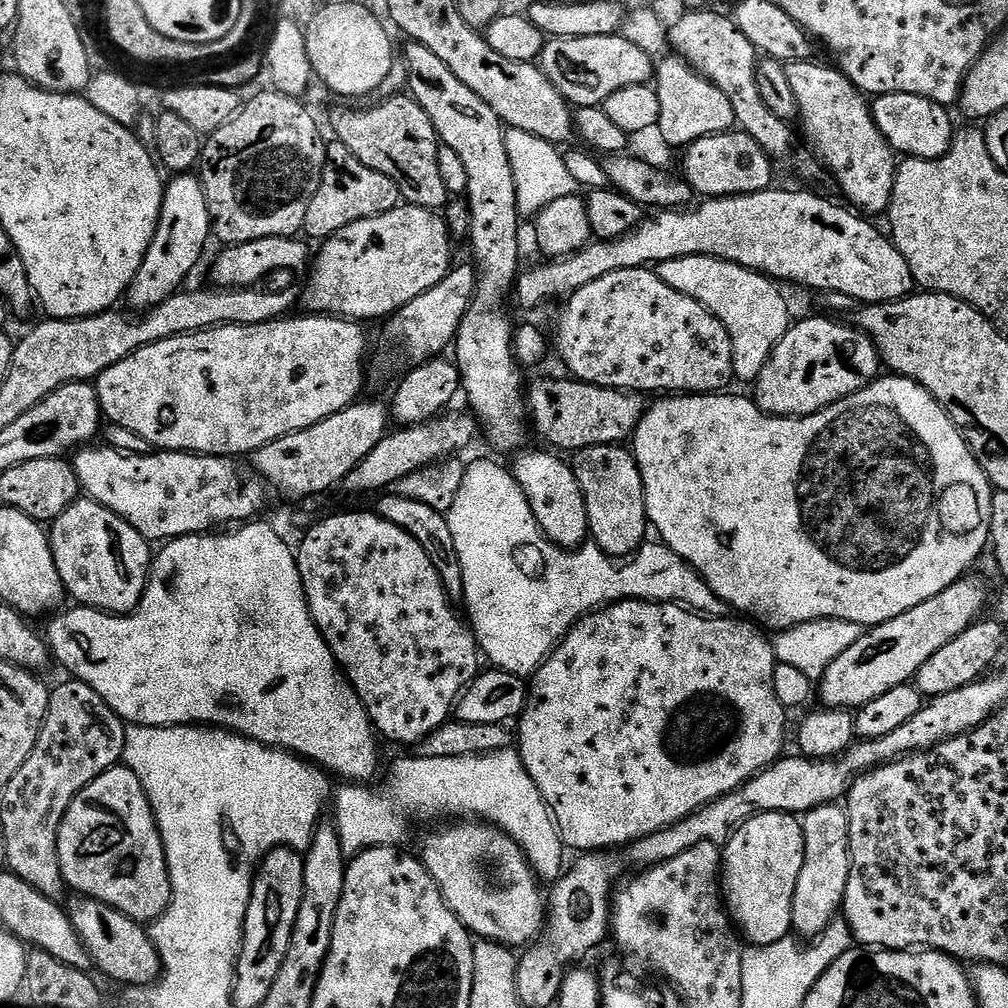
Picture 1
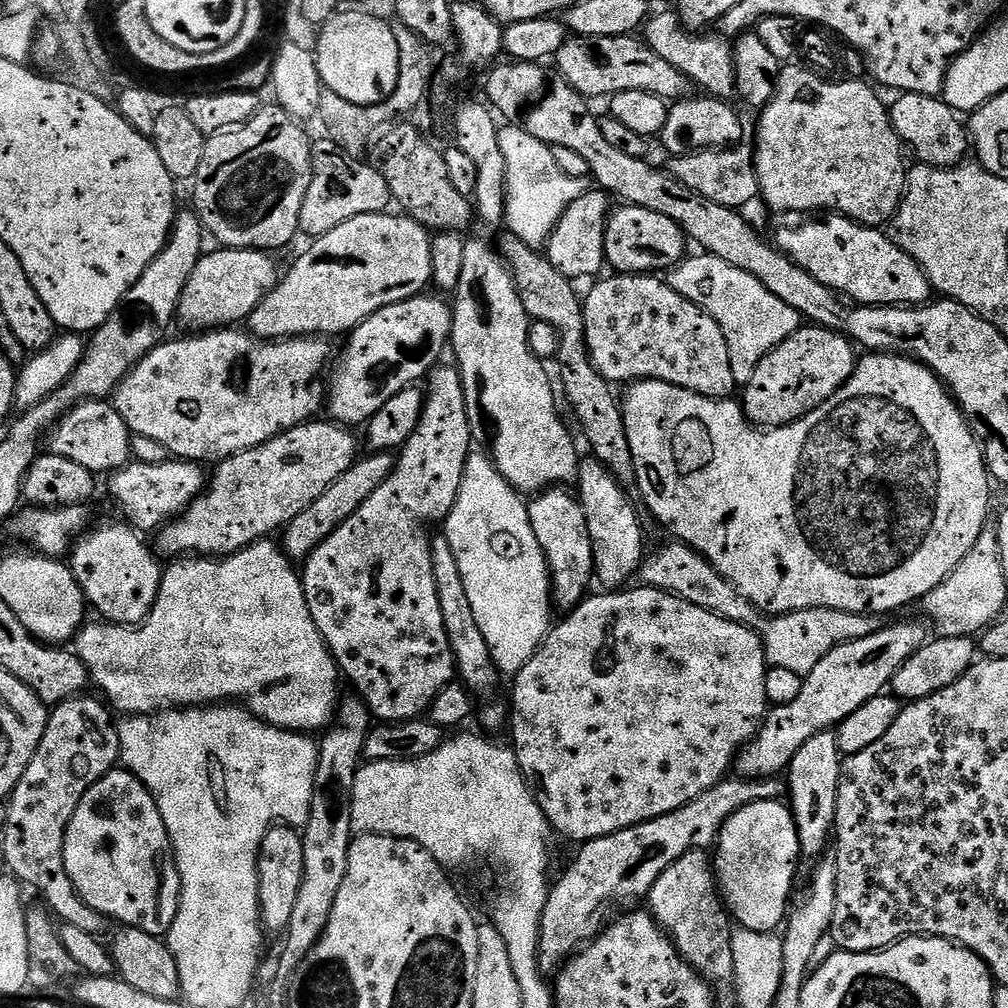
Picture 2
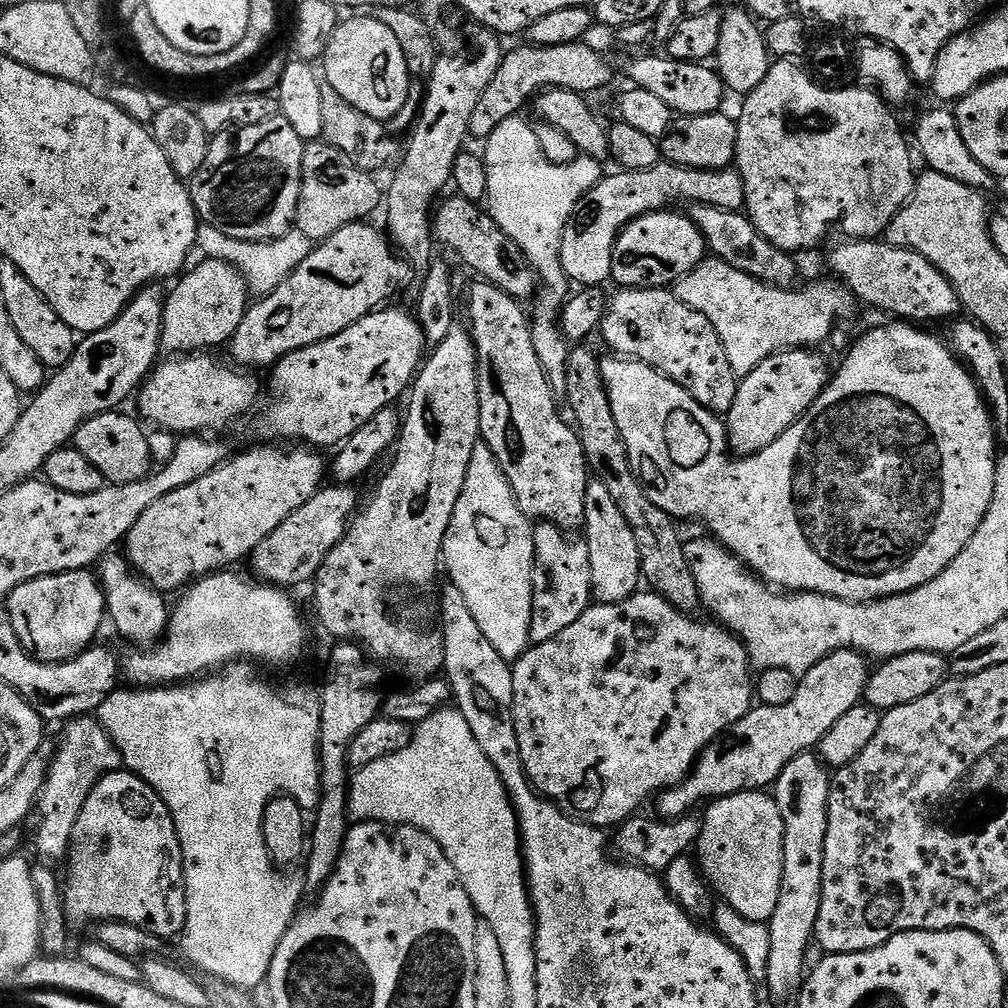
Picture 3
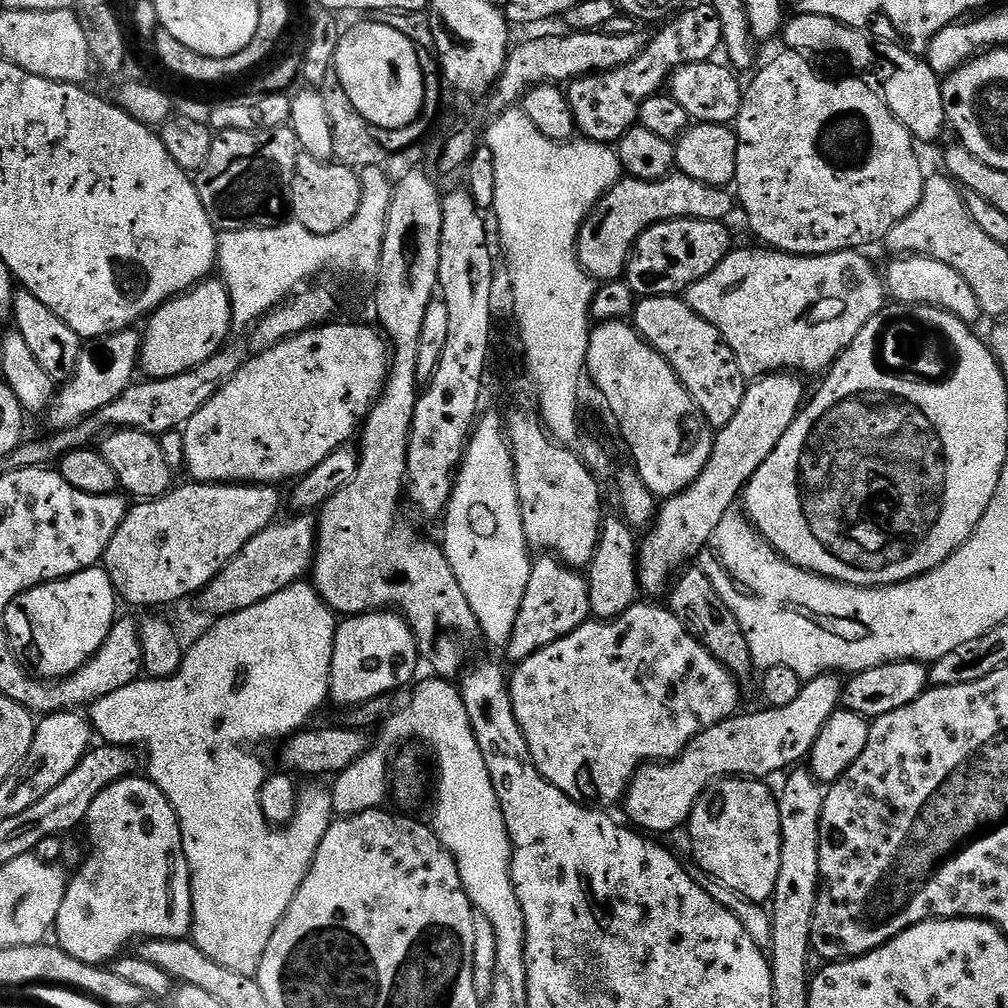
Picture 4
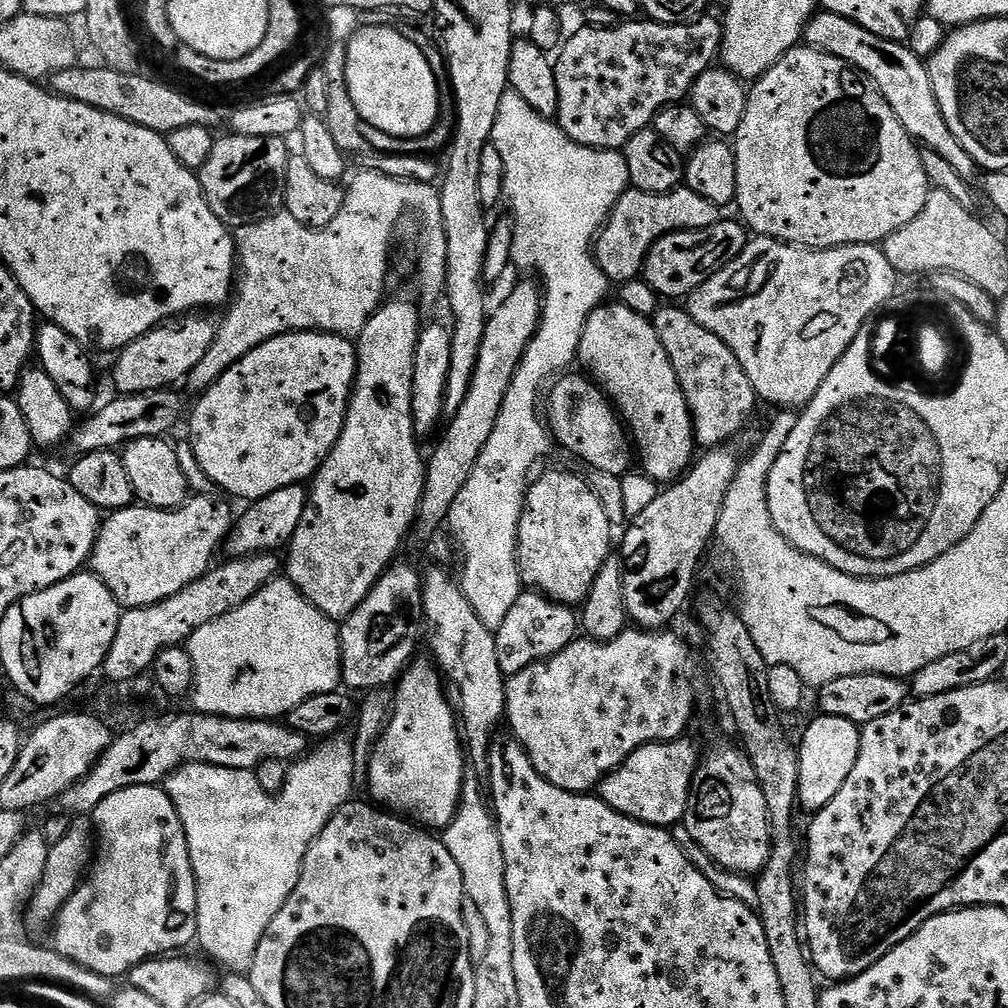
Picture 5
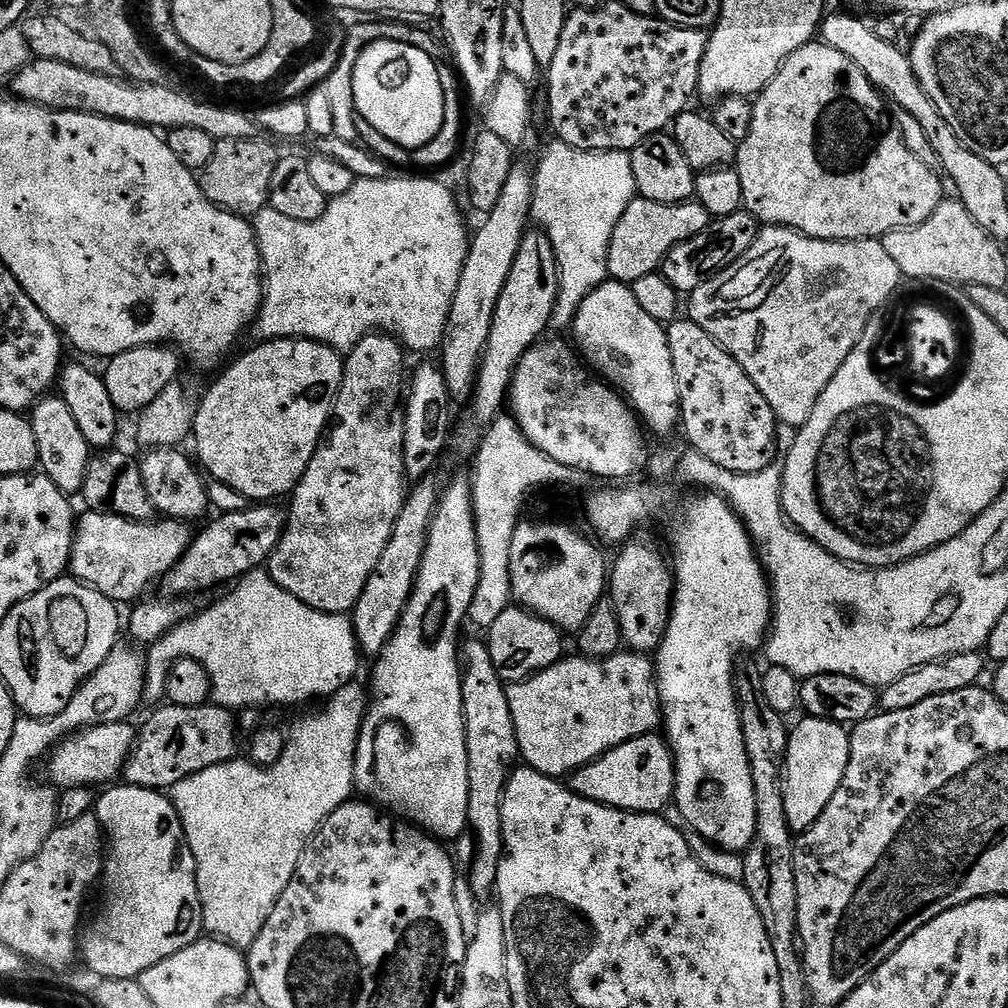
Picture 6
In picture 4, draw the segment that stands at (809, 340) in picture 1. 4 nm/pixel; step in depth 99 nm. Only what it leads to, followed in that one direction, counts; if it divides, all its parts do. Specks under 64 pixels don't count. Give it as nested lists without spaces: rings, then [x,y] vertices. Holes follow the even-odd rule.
[[[785,371],[770,372],[753,379],[745,387],[742,406],[738,406],[734,418],[715,433],[712,453],[696,481],[659,505],[656,518],[647,529],[648,537],[645,540],[643,537],[638,548],[638,579],[640,592],[648,595],[645,597],[663,597],[669,591],[674,574],[691,565],[695,561],[692,559],[708,548],[710,534],[714,534],[718,522],[733,511],[735,504],[732,503],[741,499],[749,478],[760,469],[762,462],[766,462],[766,458],[770,458],[770,454],[774,454],[778,442],[782,442],[782,434],[786,434],[804,407],[806,395],[800,380],[803,379],[799,375]]]

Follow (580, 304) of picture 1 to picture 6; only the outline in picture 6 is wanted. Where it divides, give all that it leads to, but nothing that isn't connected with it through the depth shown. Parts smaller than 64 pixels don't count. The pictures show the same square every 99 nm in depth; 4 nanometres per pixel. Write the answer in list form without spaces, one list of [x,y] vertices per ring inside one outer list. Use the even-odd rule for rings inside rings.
[[[677,318],[667,325],[666,331],[680,395],[680,424],[682,432],[684,428],[688,435],[687,443],[710,458],[714,466],[722,466],[722,470],[738,474],[766,470],[778,456],[778,421],[774,410],[770,410],[770,402],[762,398],[762,390],[750,382],[736,359],[692,319]]]

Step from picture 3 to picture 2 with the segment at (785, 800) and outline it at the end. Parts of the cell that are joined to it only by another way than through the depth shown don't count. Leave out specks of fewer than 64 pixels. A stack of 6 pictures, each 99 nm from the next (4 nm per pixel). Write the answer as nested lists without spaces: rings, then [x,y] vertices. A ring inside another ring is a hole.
[[[835,731],[819,732],[802,745],[802,750],[794,754],[786,769],[786,796],[790,801],[792,817],[798,830],[801,857],[825,855],[824,847],[829,847],[830,833],[836,823],[836,799],[842,753],[836,741]]]

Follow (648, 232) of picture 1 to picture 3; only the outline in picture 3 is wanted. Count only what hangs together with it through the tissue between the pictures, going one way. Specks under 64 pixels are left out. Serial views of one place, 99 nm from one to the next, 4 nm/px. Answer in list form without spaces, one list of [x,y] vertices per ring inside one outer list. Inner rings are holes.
[[[845,239],[828,256],[828,264],[835,275],[851,289],[857,301],[865,300],[884,312],[893,312],[893,317],[904,322],[920,322],[916,320],[948,320],[961,315],[960,299],[954,286],[935,268],[930,261],[922,258],[922,254],[910,251],[909,248],[896,248],[887,242],[875,240]]]

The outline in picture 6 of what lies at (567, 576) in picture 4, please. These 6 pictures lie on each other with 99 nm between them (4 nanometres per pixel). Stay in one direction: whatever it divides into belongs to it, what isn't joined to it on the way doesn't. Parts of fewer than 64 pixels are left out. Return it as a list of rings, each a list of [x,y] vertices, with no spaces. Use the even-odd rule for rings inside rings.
[[[509,606],[502,610],[498,619],[486,629],[486,643],[490,658],[494,658],[494,670],[498,670],[505,682],[526,680],[535,672],[558,663],[565,655],[563,638],[561,629],[554,627],[549,620],[519,606]]]

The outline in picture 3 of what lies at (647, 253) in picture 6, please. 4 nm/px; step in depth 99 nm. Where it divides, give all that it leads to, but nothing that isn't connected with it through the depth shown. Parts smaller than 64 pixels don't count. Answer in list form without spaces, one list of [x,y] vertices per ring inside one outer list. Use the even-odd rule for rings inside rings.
[[[661,162],[645,172],[625,172],[616,170],[613,176],[605,175],[591,188],[587,194],[574,206],[574,214],[562,234],[562,268],[573,285],[584,288],[598,288],[607,285],[612,279],[614,266],[614,246],[622,234],[622,230],[630,222],[651,212],[665,211],[675,200],[688,200],[689,205],[705,204],[718,206],[718,210],[739,212],[746,202],[746,182],[742,182],[742,174],[735,167],[722,170],[700,170],[687,168],[677,164]]]

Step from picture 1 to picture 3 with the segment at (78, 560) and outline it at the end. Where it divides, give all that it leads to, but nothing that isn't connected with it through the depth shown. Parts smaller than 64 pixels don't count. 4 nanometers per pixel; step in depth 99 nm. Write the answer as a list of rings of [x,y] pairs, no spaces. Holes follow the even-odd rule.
[[[108,554],[99,561],[98,579],[104,589],[107,619],[137,649],[148,650],[164,639],[170,619],[170,604],[157,588],[152,587],[123,555]]]

